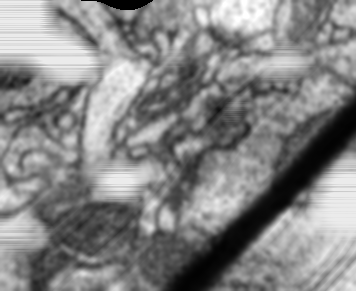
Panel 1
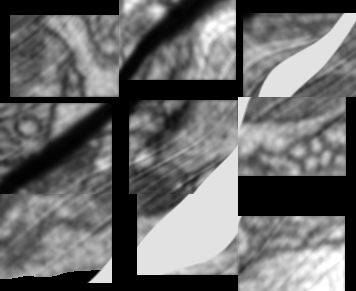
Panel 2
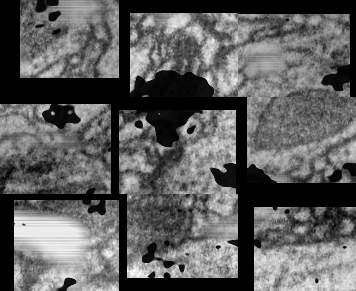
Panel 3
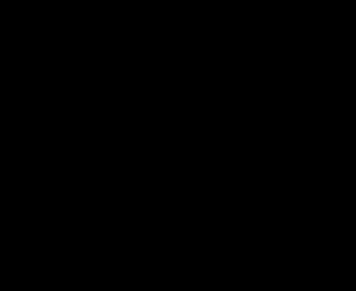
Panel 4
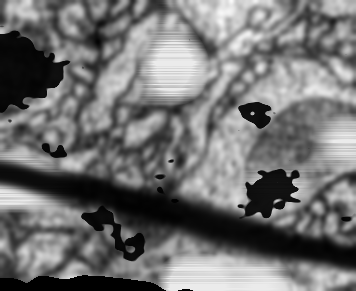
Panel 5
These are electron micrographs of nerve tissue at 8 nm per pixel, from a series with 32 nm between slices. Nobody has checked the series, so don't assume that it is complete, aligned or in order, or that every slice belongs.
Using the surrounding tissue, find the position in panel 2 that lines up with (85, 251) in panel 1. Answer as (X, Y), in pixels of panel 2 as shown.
(37, 191)

